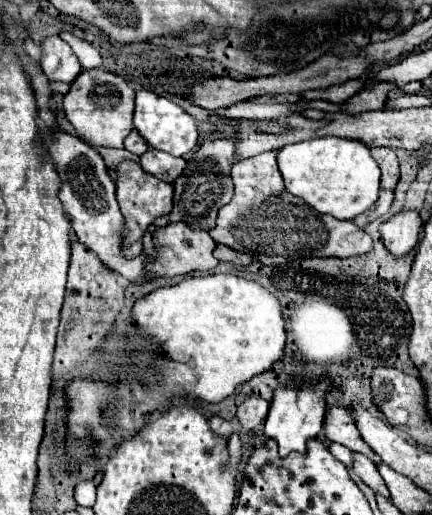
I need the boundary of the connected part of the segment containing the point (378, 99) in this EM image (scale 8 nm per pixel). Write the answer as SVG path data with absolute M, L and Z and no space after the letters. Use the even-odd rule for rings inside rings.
M382 82L374 90L364 90L356 96L352 96L348 100L346 112L348 114L360 114L360 112L366 112L366 110L380 110L386 102L386 92L392 90L392 88L396 88L396 86L388 84L388 82Z

